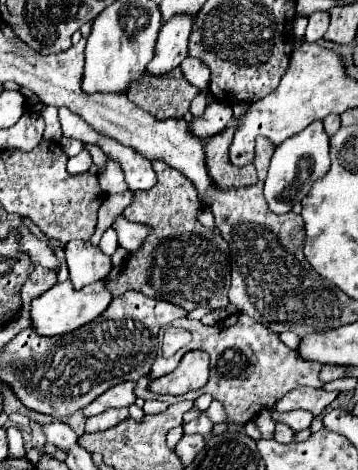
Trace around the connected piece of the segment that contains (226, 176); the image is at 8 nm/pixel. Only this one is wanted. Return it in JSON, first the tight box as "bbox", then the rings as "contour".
{"bbox":[204,127,256,189],"contour":[[[236,127],[226,129],[214,139],[208,139],[204,145],[206,151],[206,169],[210,175],[210,181],[218,189],[230,189],[230,187],[244,187],[256,183],[256,169],[252,165],[246,167],[234,167],[228,159],[228,147],[232,143]]]}

